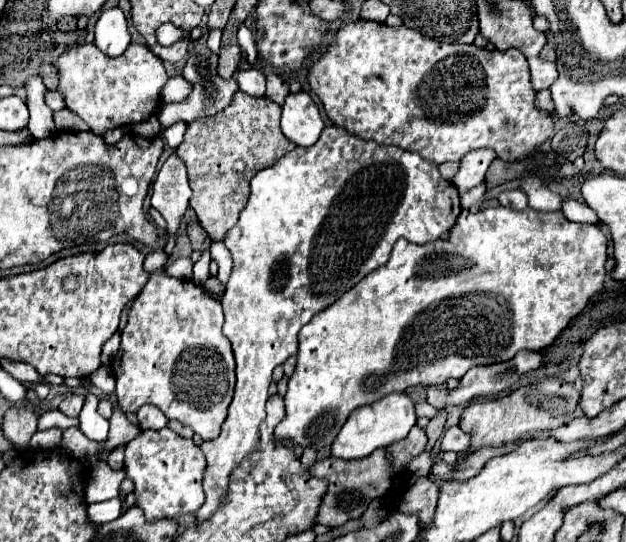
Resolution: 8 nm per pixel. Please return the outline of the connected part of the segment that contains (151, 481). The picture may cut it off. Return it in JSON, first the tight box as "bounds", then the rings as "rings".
{"bounds":[123,428,205,522],"rings":[[[169,428],[143,430],[135,440],[131,440],[125,446],[123,470],[125,476],[135,484],[133,494],[137,496],[137,506],[147,516],[147,522],[195,514],[205,502],[201,488],[205,456],[195,440],[185,440]]]}

